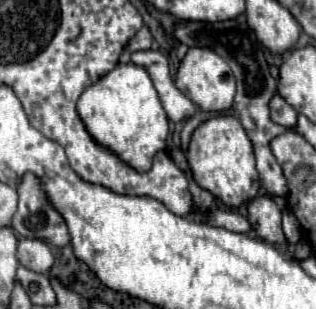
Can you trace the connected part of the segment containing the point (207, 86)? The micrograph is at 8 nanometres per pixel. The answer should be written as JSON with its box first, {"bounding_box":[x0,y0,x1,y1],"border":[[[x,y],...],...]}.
{"bounding_box":[176,47,236,111],"border":[[[202,47],[188,49],[186,57],[180,61],[176,73],[176,87],[204,111],[228,111],[234,103],[234,93],[236,93],[234,75],[228,63],[220,55],[214,55],[214,51]]]}

